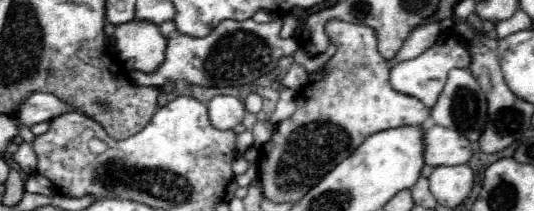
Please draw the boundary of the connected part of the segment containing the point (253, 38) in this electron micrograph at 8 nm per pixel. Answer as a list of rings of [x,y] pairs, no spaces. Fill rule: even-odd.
[[[223,20],[209,36],[203,36],[203,38],[177,34],[177,36],[169,38],[165,60],[163,60],[163,64],[153,74],[129,74],[129,78],[137,86],[163,86],[167,80],[185,80],[189,84],[199,84],[199,86],[237,86],[237,84],[251,84],[259,76],[271,72],[283,56],[291,56],[299,48],[293,38],[283,40],[279,36],[279,30],[281,30],[281,20],[271,20],[271,22],[265,22],[265,24],[259,24],[255,20],[243,20],[243,22]]]

